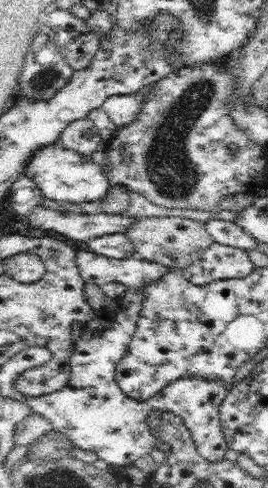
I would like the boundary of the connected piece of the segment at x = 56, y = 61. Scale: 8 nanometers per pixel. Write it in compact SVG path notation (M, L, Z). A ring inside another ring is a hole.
M40 30L26 53L18 78L19 96L49 101L71 80L74 69L64 60L60 49Z

